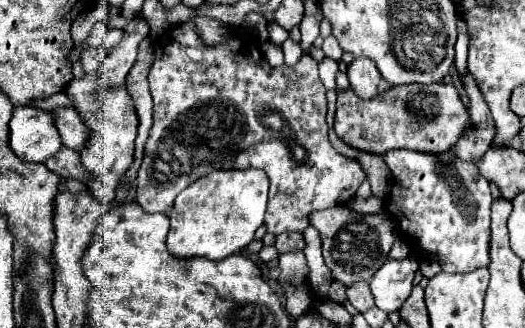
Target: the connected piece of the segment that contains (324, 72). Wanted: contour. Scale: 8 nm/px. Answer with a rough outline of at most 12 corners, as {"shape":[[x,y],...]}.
{"shape":[[325,58],[319,64],[319,78],[325,90],[335,90],[337,62]]}

